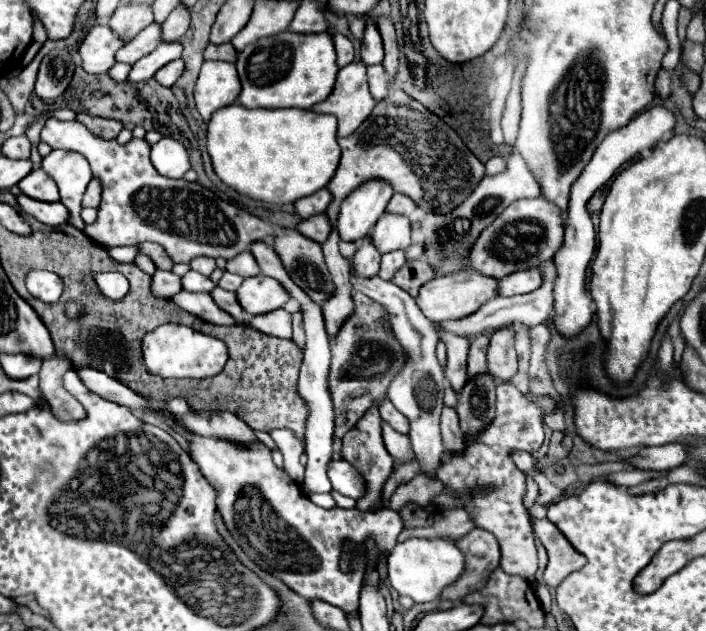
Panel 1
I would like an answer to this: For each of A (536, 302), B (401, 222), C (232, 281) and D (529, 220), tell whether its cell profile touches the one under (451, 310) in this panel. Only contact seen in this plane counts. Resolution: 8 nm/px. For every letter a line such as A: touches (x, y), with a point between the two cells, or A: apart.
A: touches (468, 315)
B: apart
C: apart
D: touches (483, 273)

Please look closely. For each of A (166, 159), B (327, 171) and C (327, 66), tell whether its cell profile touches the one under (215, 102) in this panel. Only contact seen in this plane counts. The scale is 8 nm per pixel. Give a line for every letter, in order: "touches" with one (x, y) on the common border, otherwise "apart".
A: apart
B: touches (221, 107)
C: touches (239, 81)

